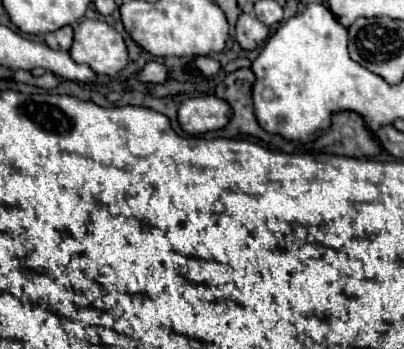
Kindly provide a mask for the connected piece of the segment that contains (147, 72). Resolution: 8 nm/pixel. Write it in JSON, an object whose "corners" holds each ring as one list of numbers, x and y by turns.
{"corners":[[152,61,152,63,146,63,146,67,140,71,138,77,146,83,162,83,162,81,166,81,166,75,168,75,166,67,162,63]]}

